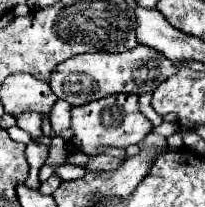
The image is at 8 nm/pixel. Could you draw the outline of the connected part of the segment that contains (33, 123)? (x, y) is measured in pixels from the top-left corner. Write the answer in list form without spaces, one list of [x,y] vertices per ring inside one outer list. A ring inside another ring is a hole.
[[[23,113],[21,117],[17,117],[17,125],[23,131],[27,131],[35,139],[35,143],[39,143],[39,137],[43,135],[41,123],[43,123],[43,115],[39,115],[39,113]]]

